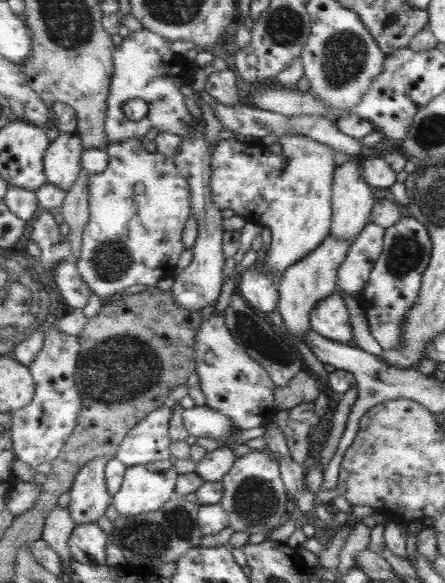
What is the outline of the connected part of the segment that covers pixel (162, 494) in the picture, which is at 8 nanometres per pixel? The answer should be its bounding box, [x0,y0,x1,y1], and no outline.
[114,460,181,516]

